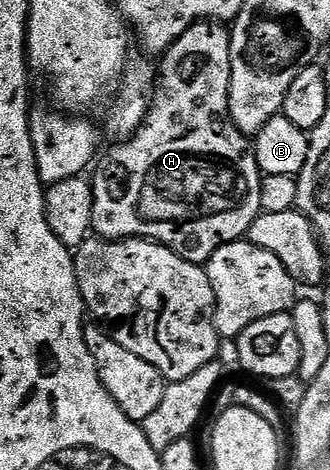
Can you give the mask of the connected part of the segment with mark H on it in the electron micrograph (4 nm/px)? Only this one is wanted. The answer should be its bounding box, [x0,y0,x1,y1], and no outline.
[90,20,262,266]

